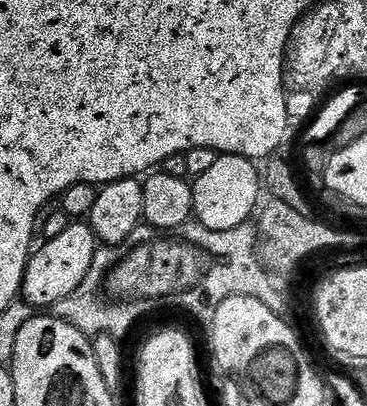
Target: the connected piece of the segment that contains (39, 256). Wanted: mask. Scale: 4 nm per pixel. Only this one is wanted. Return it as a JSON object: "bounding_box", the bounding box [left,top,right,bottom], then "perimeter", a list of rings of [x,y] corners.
{"bounding_box":[20,223,99,311],"perimeter":[[[70,223],[63,235],[57,235],[55,239],[45,241],[42,249],[38,248],[29,258],[29,265],[25,268],[25,278],[21,284],[20,296],[28,306],[37,311],[49,311],[59,304],[61,300],[72,297],[85,284],[85,280],[94,272],[93,260],[97,257],[99,242],[88,223]]]}

